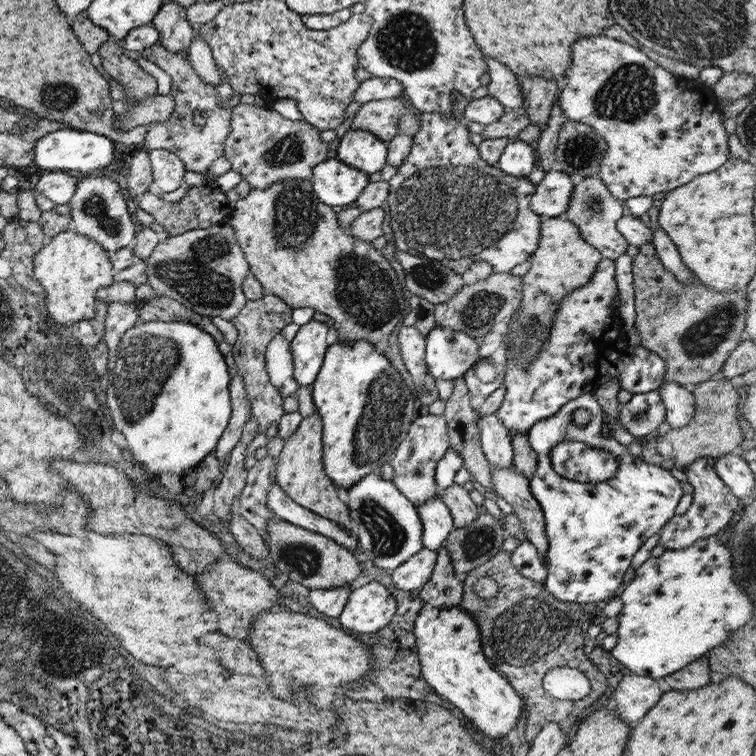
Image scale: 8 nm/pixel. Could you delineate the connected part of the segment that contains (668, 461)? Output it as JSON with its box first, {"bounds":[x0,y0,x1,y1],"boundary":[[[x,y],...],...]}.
{"bounds":[640,376,743,470],"boundary":[[[717,376],[696,384],[692,393],[695,399],[692,420],[681,428],[672,428],[667,434],[653,434],[643,439],[640,455],[643,462],[651,462],[668,470],[683,469],[692,460],[702,456],[716,459],[724,454],[738,451],[743,436],[737,412],[737,400],[739,400],[737,389],[729,380]]]}

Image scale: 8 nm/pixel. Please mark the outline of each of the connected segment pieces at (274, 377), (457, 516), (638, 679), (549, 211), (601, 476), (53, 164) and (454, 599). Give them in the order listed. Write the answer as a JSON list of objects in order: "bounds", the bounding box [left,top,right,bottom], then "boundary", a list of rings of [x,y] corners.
[{"bounds":[264,323,299,397],"boundary":[[[289,323],[267,343],[264,352],[265,370],[269,382],[283,397],[295,394],[298,384],[292,375],[292,356],[290,342],[299,326]]]},{"bounds":[439,484,479,528],"boundary":[[[453,484],[439,494],[441,504],[449,510],[454,528],[463,528],[479,516],[475,504],[470,500],[467,490]]]},{"bounds":[613,673,661,727],"boundary":[[[629,673],[623,675],[615,687],[613,710],[622,721],[633,727],[661,695],[655,679]]]},{"bounds":[530,167,575,219],"boundary":[[[556,167],[544,172],[542,179],[534,186],[530,209],[541,219],[563,216],[575,181],[575,178]]]},{"bounds":[549,442,619,483],"boundary":[[[555,442],[549,458],[558,476],[579,483],[597,483],[613,478],[619,461],[608,452],[584,442]]]},{"bounds":[33,127,122,173],"boundary":[[[69,127],[51,132],[34,144],[33,162],[37,168],[47,171],[77,170],[77,172],[101,173],[113,161],[122,159],[118,144],[93,132],[81,132]]]},{"bounds":[418,545,462,607],"boundary":[[[441,545],[427,582],[418,591],[426,606],[455,607],[462,597],[462,580],[455,574],[447,550]]]}]

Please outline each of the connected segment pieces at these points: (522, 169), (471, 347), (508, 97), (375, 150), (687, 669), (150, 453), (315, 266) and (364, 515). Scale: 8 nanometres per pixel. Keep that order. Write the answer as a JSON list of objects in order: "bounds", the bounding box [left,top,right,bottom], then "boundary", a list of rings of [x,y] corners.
[{"bounds":[495,139,535,177],"boundary":[[[516,139],[509,140],[495,165],[506,175],[527,177],[535,165],[534,144]]]},{"bounds":[424,324,479,380],"boundary":[[[434,324],[424,339],[424,361],[434,380],[459,379],[478,361],[479,338]]]},{"bounds":[484,58,524,110],"boundary":[[[484,58],[487,65],[489,83],[488,95],[498,100],[506,109],[523,110],[524,96],[520,91],[519,79],[511,74],[507,66],[493,58]]]},{"bounds":[335,129,386,176],"boundary":[[[349,129],[339,140],[335,158],[369,176],[386,162],[386,142],[369,132]]]},{"bounds":[663,657,710,691],"boundary":[[[699,657],[676,670],[675,673],[663,677],[663,680],[669,685],[669,688],[676,691],[691,690],[706,685],[710,682],[708,657]]]},{"bounds":[104,320,231,479],"boundary":[[[171,320],[169,322],[149,321],[133,325],[121,335],[117,346],[109,352],[106,374],[104,376],[109,378],[109,386],[115,390],[114,394],[107,394],[105,396],[107,398],[109,414],[111,414],[113,422],[115,422],[115,430],[125,438],[131,456],[143,468],[145,476],[155,476],[157,474],[157,479],[163,474],[182,476],[185,472],[189,472],[196,464],[199,464],[207,456],[207,453],[214,452],[217,440],[219,440],[230,417],[228,384],[231,376],[228,373],[225,361],[217,348],[216,342],[208,332],[191,323],[179,320]]]},{"bounds":[226,179,407,348],"boundary":[[[285,179],[271,183],[267,189],[250,190],[244,198],[239,199],[235,205],[231,207],[231,212],[226,221],[234,230],[236,239],[238,240],[239,246],[241,247],[248,264],[248,272],[259,281],[259,284],[269,293],[278,296],[285,304],[288,304],[292,310],[294,308],[308,306],[317,312],[321,312],[321,314],[325,314],[325,316],[329,317],[333,322],[331,330],[337,330],[337,341],[342,342],[343,344],[351,344],[358,340],[366,340],[373,346],[382,348],[391,330],[395,328],[396,324],[401,324],[407,311],[407,299],[403,297],[403,288],[399,285],[399,280],[397,279],[394,270],[381,255],[380,251],[375,250],[371,244],[352,237],[347,233],[346,229],[339,226],[332,206],[323,204],[316,197],[310,179]]]},{"bounds":[341,470,422,569],"boundary":[[[379,470],[355,481],[341,495],[356,532],[359,553],[355,556],[359,563],[369,560],[377,568],[394,569],[422,550],[422,524],[415,506],[393,486],[393,481],[382,480]]]}]

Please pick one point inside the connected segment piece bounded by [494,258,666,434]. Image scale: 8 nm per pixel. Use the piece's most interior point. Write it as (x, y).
(585, 346)

